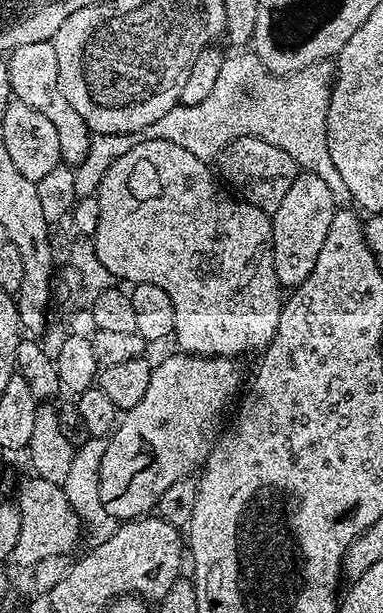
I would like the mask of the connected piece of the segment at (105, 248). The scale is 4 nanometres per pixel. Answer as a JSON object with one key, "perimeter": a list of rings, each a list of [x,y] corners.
{"perimeter":[[[142,139],[135,147],[128,149],[124,157],[116,157],[104,173],[98,186],[96,202],[98,205],[98,232],[94,235],[94,251],[99,262],[122,279],[137,281],[139,283],[157,283],[161,281],[170,288],[176,305],[176,325],[174,335],[183,352],[205,353],[211,357],[216,355],[237,356],[237,351],[245,347],[258,347],[265,349],[274,340],[278,329],[278,322],[282,313],[284,291],[278,281],[277,267],[274,264],[274,224],[271,216],[258,204],[247,201],[237,194],[231,193],[224,186],[223,180],[216,174],[215,168],[210,167],[205,158],[194,152],[189,146],[175,143],[173,139]]]}

